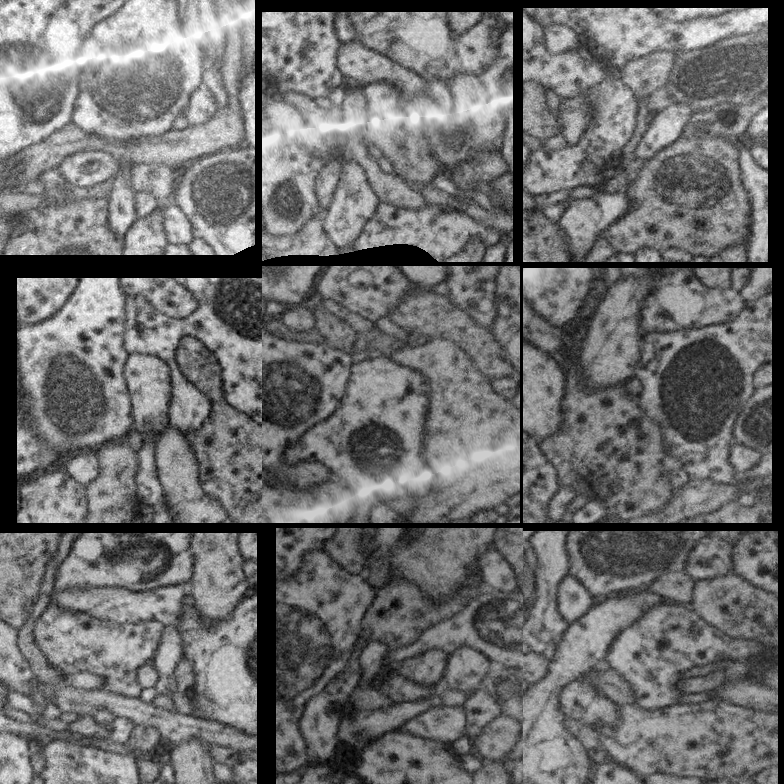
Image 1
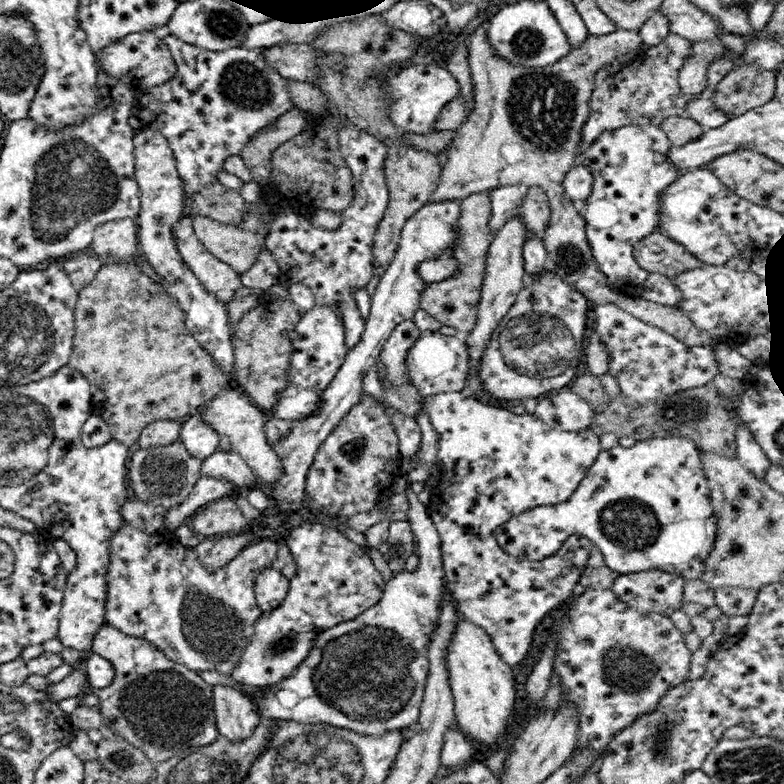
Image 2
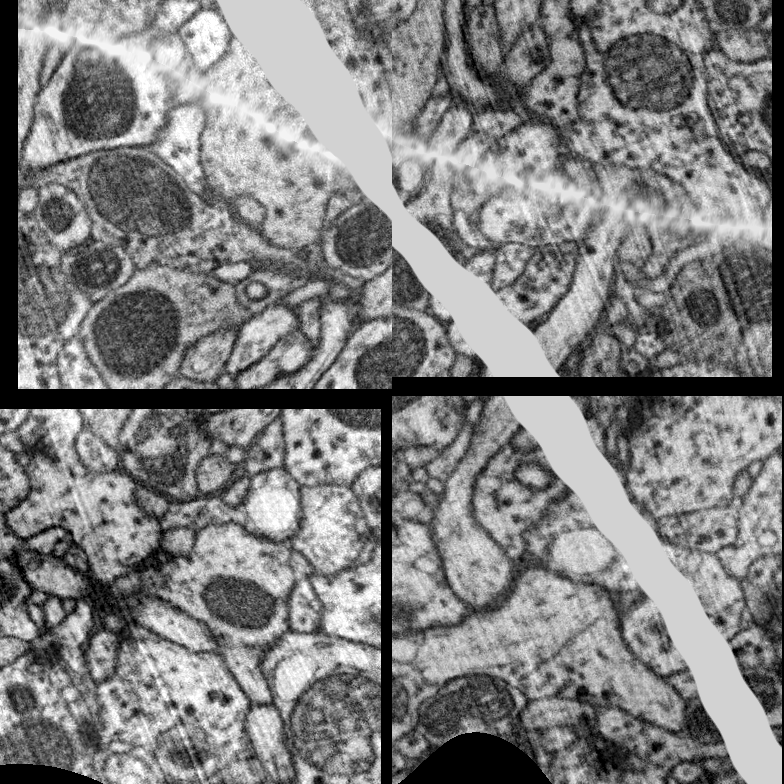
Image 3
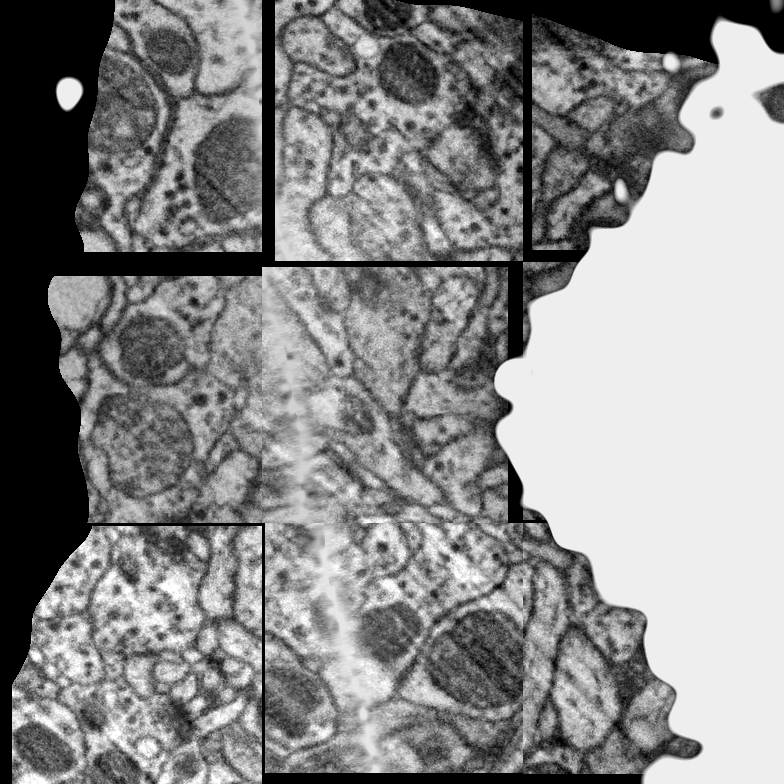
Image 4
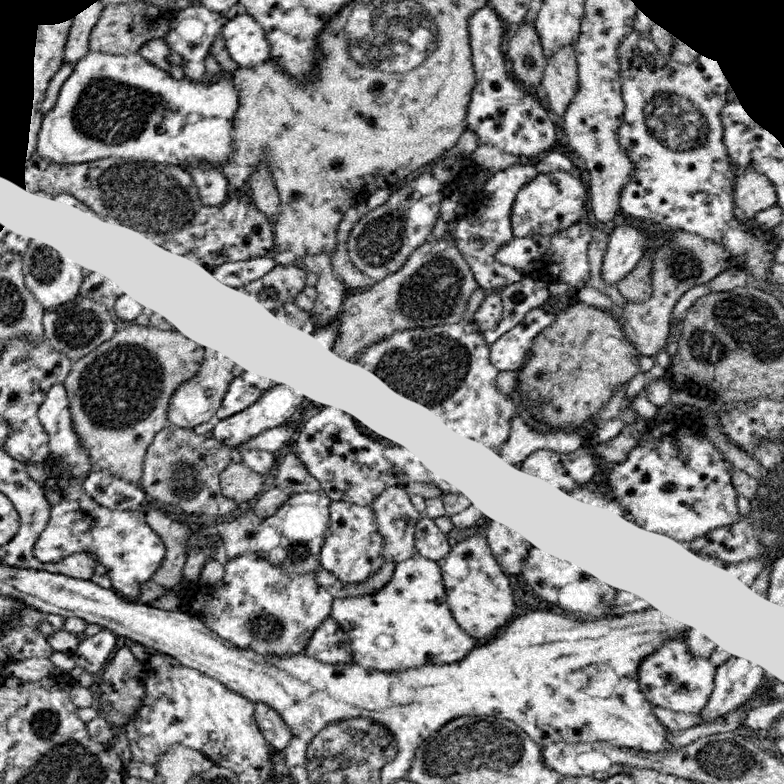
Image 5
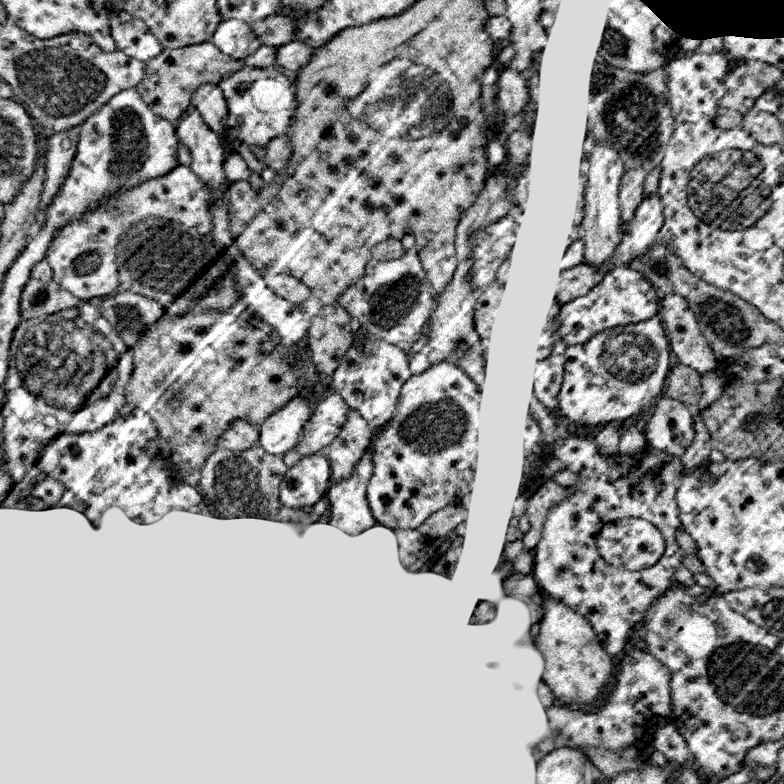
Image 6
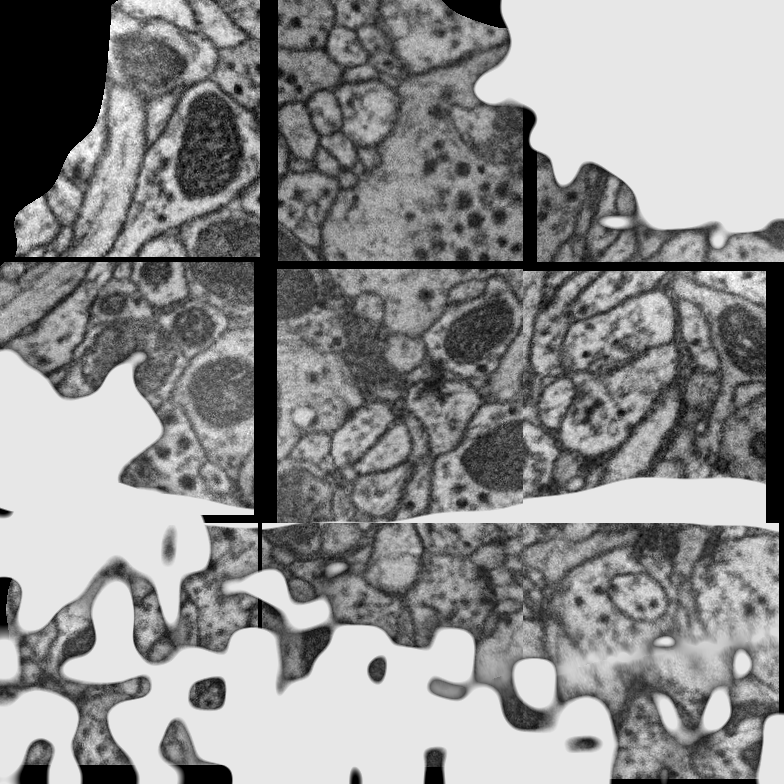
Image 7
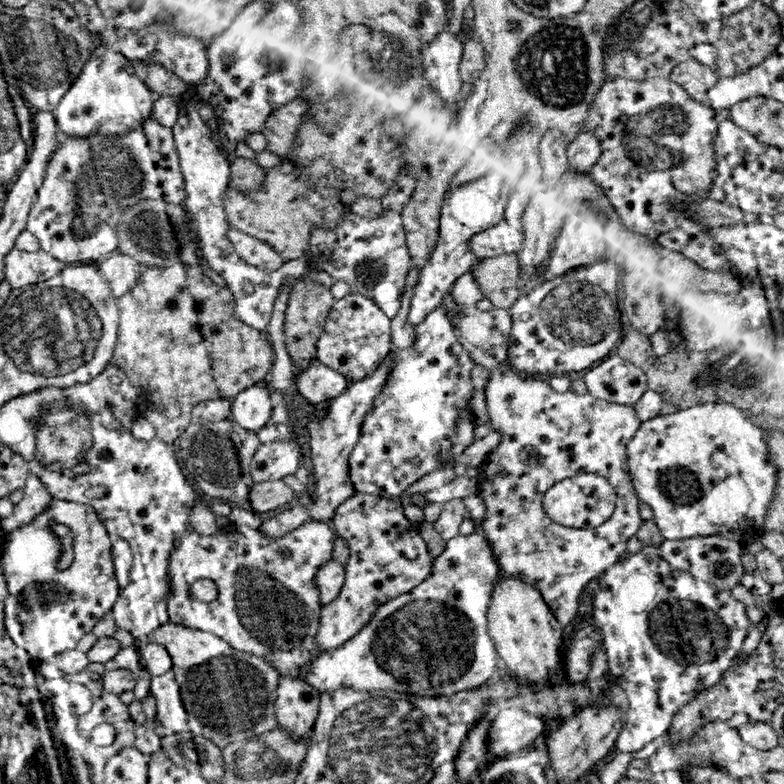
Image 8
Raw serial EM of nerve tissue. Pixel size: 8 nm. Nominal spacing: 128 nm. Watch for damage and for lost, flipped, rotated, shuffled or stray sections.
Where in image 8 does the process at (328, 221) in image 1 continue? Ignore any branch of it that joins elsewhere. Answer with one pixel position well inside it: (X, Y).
(127, 773)

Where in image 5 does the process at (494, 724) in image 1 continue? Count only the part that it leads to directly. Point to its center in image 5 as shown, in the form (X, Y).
(238, 483)

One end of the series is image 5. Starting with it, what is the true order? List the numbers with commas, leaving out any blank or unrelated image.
5, 3, 7, 6, 8, 2, 4, 1

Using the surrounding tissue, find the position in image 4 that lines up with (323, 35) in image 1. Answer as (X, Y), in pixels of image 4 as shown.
(191, 600)

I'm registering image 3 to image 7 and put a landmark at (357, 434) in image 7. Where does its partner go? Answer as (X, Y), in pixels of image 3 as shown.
(252, 345)

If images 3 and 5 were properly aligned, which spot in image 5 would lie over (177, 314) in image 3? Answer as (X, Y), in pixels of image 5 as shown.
(161, 369)

